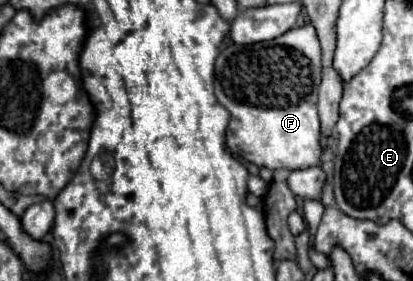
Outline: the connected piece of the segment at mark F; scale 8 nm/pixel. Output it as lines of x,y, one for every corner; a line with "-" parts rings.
312,23
294,27
276,41
256,45
224,45
216,57
216,99
230,111
226,147
232,155
268,169
304,169
320,165
320,121
318,121
318,83
322,79
322,53

